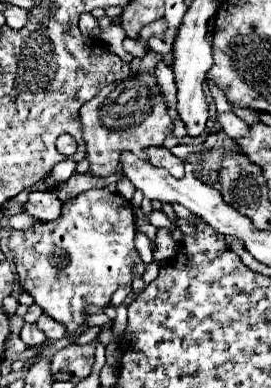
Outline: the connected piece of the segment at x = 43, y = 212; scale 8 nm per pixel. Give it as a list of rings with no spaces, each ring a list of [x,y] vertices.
[[[29,191],[29,201],[23,203],[23,209],[39,221],[55,221],[61,215],[61,201],[51,191]]]

